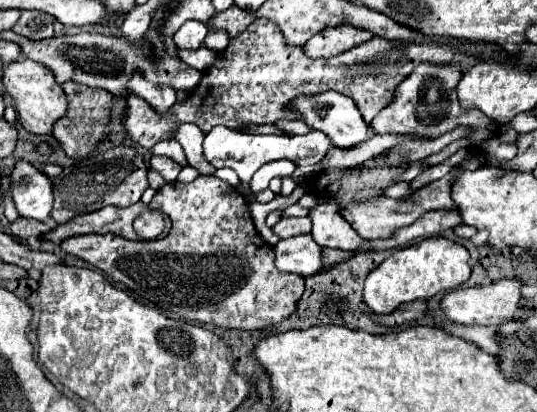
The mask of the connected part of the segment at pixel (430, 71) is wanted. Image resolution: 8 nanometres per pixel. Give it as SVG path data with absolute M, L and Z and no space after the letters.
M420 63L416 65L416 71L408 75L398 87L396 97L392 97L392 103L384 107L376 119L370 123L374 133L410 133L410 135L422 135L428 139L434 139L438 135L444 135L446 131L452 131L458 125L468 125L474 129L468 137L478 143L486 137L492 137L488 125L492 119L488 119L478 109L464 109L460 107L456 85L462 79L462 71L456 65L434 65L434 63Z

